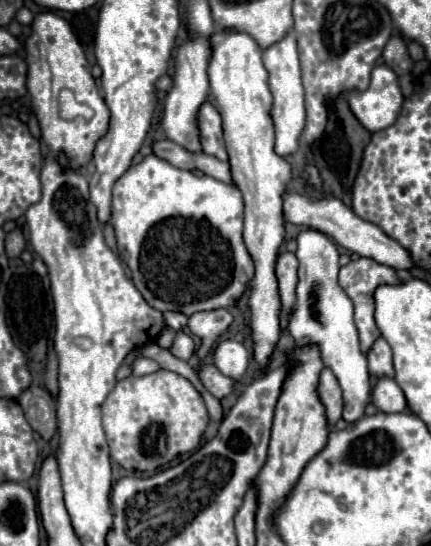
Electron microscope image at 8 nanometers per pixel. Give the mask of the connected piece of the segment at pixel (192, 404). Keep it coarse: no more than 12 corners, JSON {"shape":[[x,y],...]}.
{"shape":[[165,369],[117,381],[101,409],[111,459],[155,473],[209,423]]}

